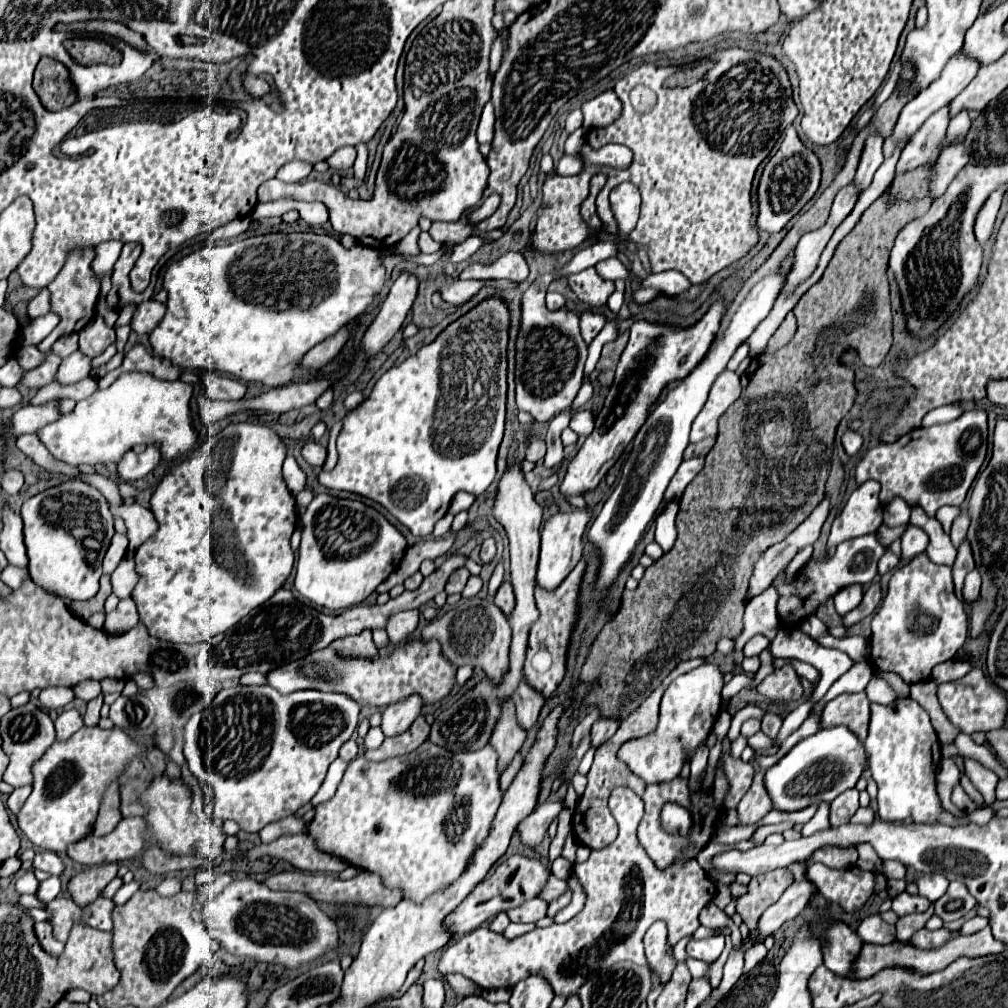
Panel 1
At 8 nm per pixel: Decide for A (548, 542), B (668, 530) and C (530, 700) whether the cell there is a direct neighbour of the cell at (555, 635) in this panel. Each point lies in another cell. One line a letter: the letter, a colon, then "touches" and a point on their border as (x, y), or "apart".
A: touches (562, 580)
B: apart
C: touches (534, 689)

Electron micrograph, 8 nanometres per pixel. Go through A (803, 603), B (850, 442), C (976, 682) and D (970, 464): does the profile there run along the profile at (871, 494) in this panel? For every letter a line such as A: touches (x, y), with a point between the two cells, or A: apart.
A: touches (856, 536)
B: apart
C: apart
D: touches (879, 487)

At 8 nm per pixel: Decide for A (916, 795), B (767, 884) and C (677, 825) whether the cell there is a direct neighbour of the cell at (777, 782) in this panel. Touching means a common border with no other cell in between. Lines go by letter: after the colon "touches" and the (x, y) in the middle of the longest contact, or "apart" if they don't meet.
A: touches (865, 752)
B: apart
C: apart

